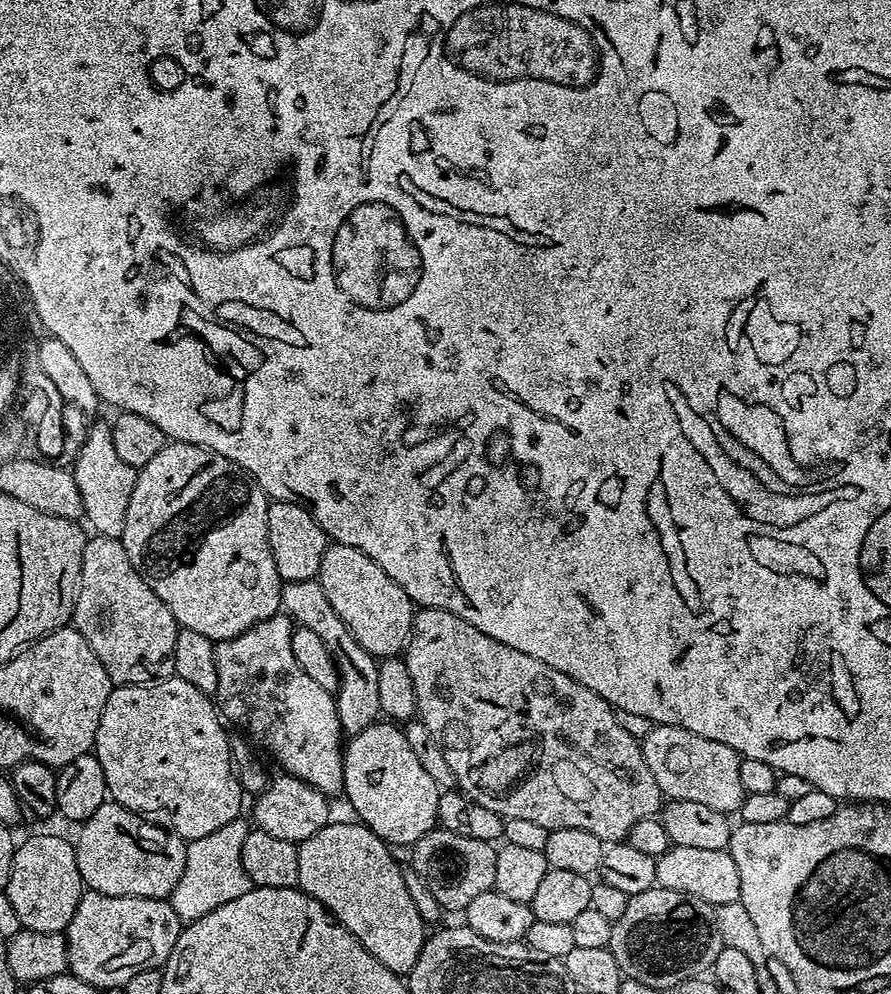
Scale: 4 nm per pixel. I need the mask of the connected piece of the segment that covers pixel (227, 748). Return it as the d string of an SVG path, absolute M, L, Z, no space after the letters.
M169 678L157 680L150 684L121 684L113 687L112 693L106 698L102 718L98 722L98 734L94 745L94 755L98 758L98 762L102 762L102 770L106 774L109 797L123 808L135 812L137 816L155 818L169 832L175 832L185 842L206 838L206 834L214 834L214 830L226 826L230 821L241 815L240 796L242 797L242 789L232 763L230 736L229 733L224 733L224 727L226 727L226 724L218 711L217 705L205 693L194 690L194 686L190 686L190 682Z

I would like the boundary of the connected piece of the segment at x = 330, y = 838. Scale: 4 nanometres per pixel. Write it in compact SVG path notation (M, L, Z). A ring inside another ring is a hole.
M329 822L318 830L318 834L306 838L298 845L299 891L303 895L314 897L331 913L332 919L341 924L382 966L397 974L407 974L418 960L419 952L423 950L426 939L425 922L406 890L401 865L396 865L396 860L392 857L393 849L365 824L351 823Z

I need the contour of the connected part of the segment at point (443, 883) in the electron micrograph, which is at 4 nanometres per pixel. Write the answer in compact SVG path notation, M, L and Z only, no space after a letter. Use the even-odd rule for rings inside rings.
M439 826L427 832L421 840L411 845L412 860L410 866L426 882L426 890L438 898L441 909L456 908L462 910L478 898L496 887L494 882L494 862L496 848L489 841L478 838L462 838Z

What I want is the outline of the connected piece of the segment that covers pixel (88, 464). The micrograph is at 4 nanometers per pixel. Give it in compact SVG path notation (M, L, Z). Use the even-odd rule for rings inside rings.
M96 422L88 429L84 443L80 445L71 465L72 477L78 482L82 494L84 516L92 523L92 532L111 540L119 540L126 530L126 508L130 506L130 494L134 494L137 469L131 468L114 450L112 430L107 423Z

